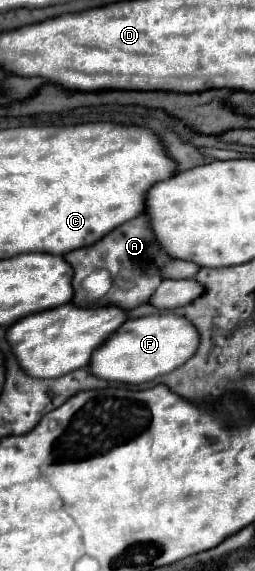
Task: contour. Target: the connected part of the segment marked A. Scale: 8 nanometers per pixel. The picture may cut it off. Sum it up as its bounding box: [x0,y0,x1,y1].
[65,214,173,310]

